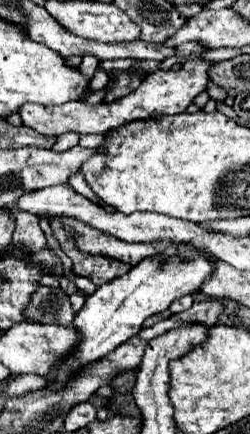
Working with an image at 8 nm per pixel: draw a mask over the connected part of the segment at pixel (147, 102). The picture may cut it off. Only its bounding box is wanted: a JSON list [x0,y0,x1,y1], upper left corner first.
[19,57,211,135]

